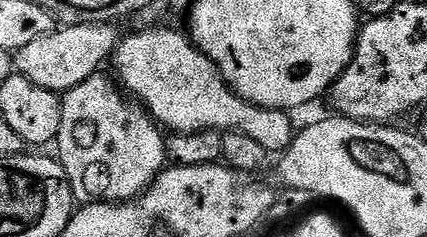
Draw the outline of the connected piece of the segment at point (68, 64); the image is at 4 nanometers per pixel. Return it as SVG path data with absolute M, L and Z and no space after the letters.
M86 20L86 22L79 23L78 26L65 26L62 30L61 27L54 29L52 34L39 36L39 40L31 40L31 44L27 44L22 50L16 51L16 73L24 74L27 80L39 84L39 88L47 88L58 92L75 88L79 84L83 84L83 80L87 80L92 74L98 73L104 62L108 63L112 59L117 49L117 43L123 37L122 31L119 32L116 28L118 28L116 25L108 22Z

